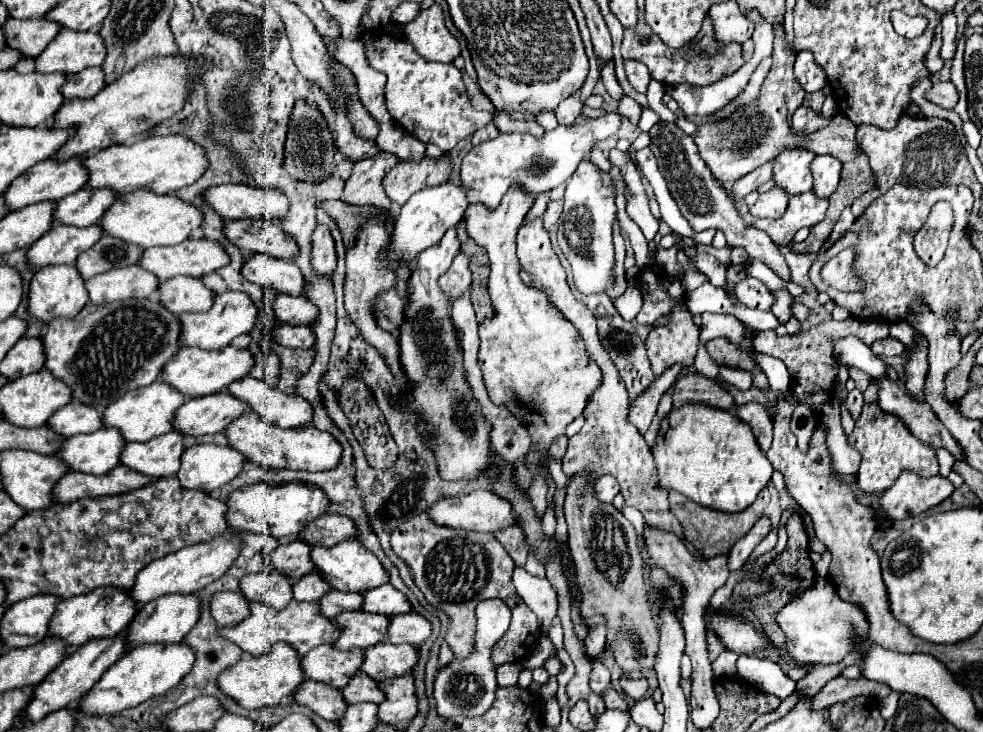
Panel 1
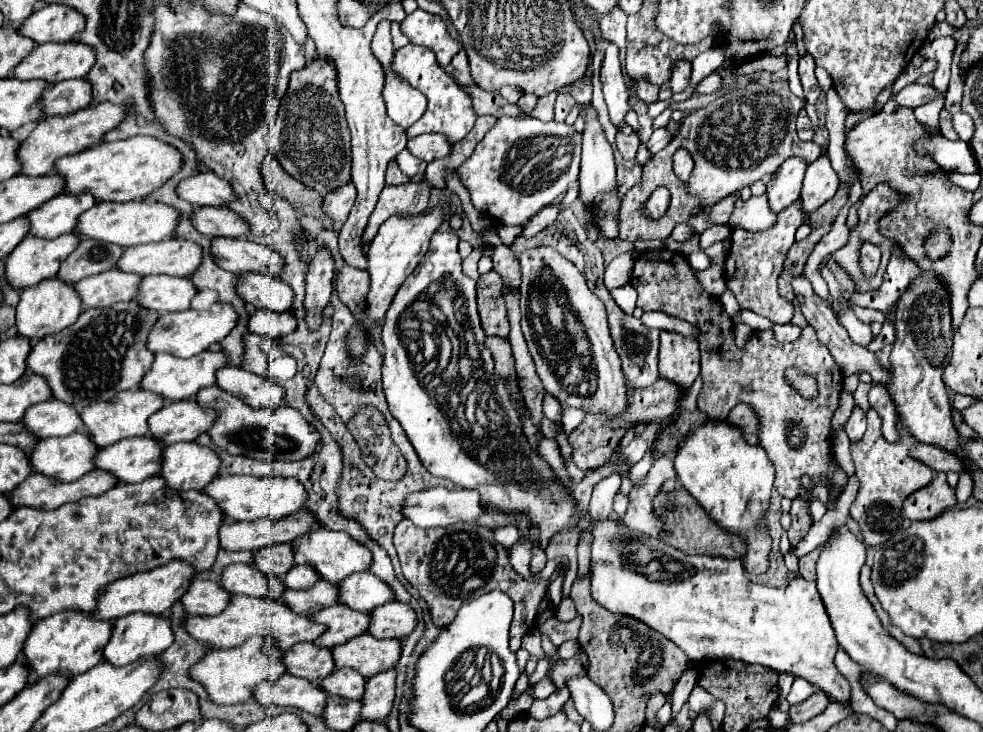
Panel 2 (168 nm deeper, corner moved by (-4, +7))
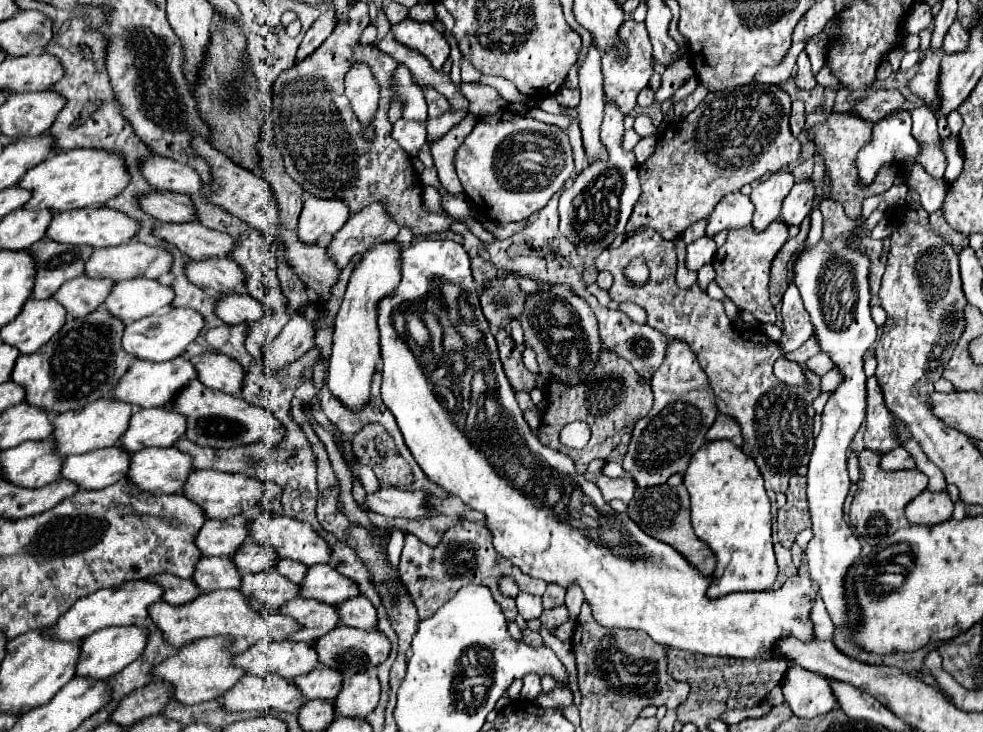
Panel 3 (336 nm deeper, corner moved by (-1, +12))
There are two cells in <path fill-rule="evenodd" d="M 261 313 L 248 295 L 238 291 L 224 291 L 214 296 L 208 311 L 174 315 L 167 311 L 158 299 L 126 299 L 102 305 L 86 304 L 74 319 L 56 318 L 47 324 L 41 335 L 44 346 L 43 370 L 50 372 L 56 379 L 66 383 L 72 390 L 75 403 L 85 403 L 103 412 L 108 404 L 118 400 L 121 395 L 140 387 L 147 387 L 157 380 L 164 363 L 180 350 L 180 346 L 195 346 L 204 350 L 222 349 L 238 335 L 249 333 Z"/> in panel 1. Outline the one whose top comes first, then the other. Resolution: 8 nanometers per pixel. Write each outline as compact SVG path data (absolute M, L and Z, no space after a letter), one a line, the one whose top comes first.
M224 291L214 296L214 302L208 311L184 313L178 315L180 321L180 346L195 346L204 350L222 349L228 346L238 335L249 333L261 313L248 295L238 291Z
M126 299L102 305L86 304L74 319L56 318L46 325L41 335L44 346L43 370L66 383L72 390L75 403L85 403L103 412L108 404L121 395L157 380L164 363L180 350L180 321L174 312L167 311L158 299Z

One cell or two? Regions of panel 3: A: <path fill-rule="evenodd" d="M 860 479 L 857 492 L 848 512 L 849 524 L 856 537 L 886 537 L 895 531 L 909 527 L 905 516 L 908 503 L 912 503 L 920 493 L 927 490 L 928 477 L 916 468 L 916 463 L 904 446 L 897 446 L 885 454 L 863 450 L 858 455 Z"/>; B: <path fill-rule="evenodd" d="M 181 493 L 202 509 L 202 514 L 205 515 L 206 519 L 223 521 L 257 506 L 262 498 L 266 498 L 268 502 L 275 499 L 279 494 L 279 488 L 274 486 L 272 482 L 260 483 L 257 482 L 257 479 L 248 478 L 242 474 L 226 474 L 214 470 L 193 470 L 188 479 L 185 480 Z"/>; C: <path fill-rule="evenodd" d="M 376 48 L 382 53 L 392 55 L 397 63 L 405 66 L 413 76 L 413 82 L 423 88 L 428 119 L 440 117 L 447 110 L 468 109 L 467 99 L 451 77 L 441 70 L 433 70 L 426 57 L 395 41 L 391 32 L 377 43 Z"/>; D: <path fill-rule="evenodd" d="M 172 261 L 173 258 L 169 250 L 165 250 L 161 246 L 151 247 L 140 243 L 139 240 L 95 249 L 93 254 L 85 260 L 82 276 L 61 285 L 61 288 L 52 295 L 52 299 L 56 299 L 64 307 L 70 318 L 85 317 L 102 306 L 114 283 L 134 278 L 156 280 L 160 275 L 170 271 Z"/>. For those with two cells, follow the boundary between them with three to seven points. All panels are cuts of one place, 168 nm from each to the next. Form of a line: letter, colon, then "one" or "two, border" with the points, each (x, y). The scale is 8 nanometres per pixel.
A: two, border (880, 454), (879, 466), (883, 470), (893, 471), (915, 468)
B: one
C: two, border (423, 89), (425, 87), (433, 87), (446, 100), (451, 109)
D: two, border (82, 275), (104, 278), (114, 282)

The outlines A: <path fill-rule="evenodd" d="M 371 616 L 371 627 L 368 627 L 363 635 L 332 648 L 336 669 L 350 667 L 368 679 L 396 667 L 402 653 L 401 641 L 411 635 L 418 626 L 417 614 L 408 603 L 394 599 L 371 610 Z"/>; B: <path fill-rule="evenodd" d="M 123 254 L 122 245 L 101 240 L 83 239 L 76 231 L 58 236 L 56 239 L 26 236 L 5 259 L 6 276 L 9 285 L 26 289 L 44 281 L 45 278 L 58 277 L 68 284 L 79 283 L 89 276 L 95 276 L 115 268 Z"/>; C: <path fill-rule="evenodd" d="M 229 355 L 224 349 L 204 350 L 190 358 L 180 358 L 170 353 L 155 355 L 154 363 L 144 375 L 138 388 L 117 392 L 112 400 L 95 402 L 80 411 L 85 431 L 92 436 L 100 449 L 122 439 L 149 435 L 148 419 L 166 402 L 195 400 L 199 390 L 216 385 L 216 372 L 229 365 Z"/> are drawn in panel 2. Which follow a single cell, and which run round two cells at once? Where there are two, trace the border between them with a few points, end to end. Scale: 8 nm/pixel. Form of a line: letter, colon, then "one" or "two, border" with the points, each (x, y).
A: two, border (366, 631), (379, 638), (395, 637), (400, 641)
B: two, border (82, 238), (60, 264), (57, 276)
C: two, border (139, 387), (158, 393), (166, 401)

